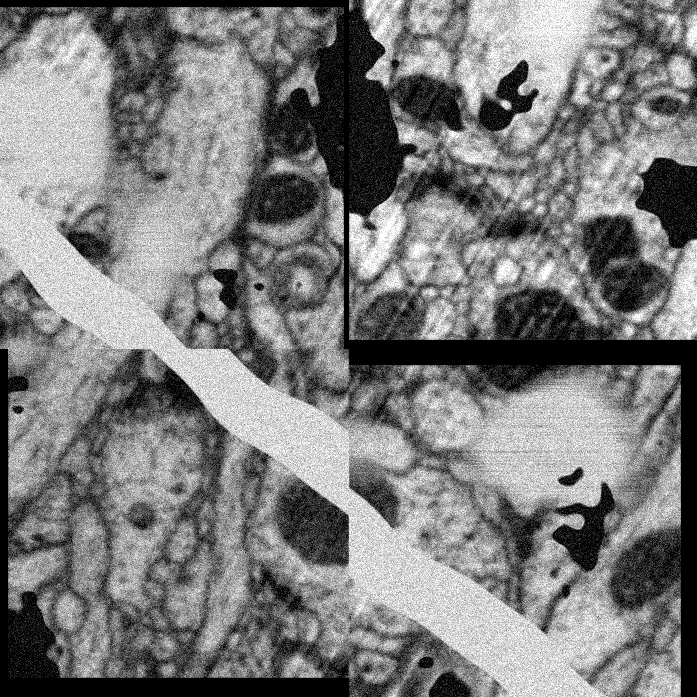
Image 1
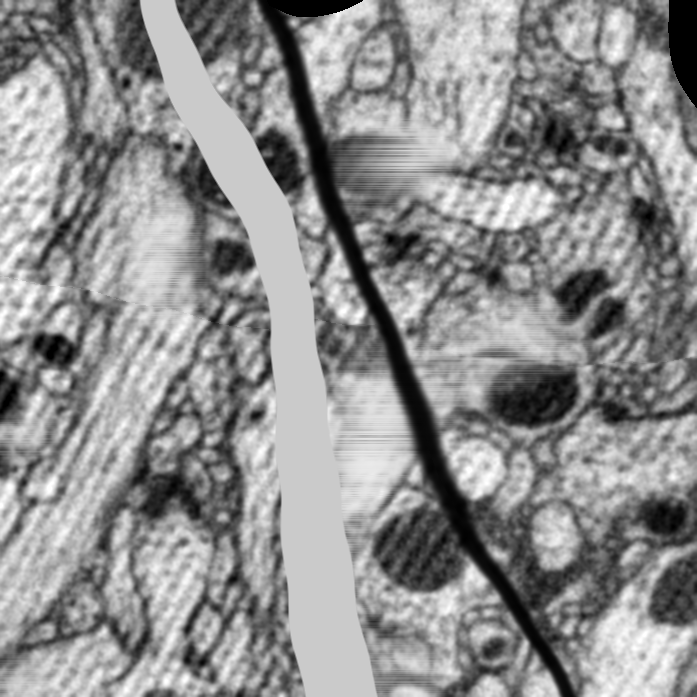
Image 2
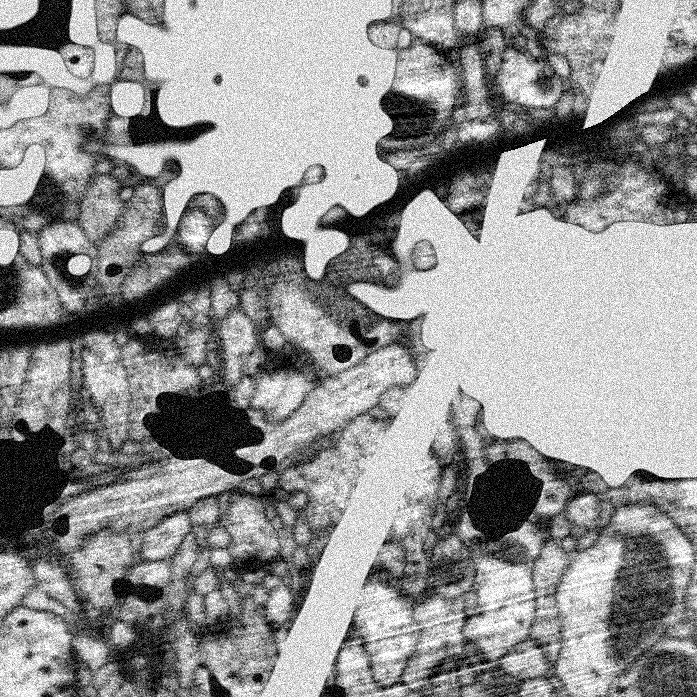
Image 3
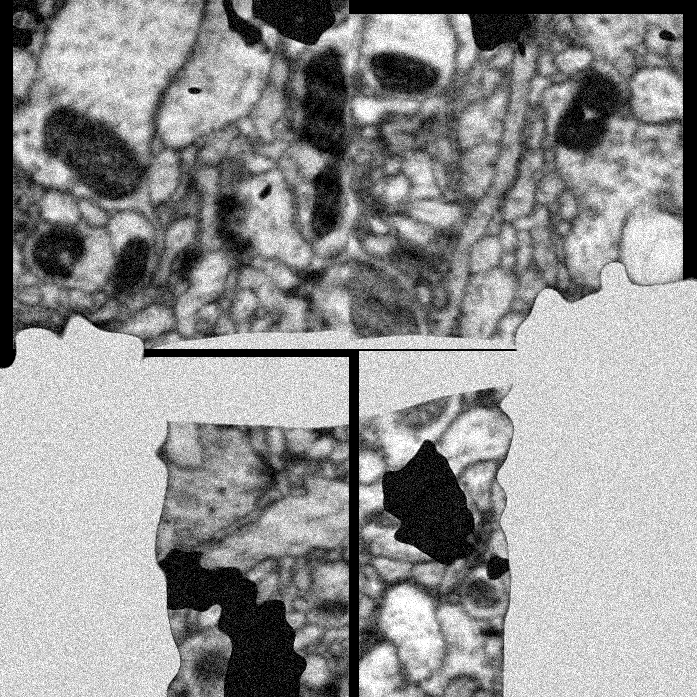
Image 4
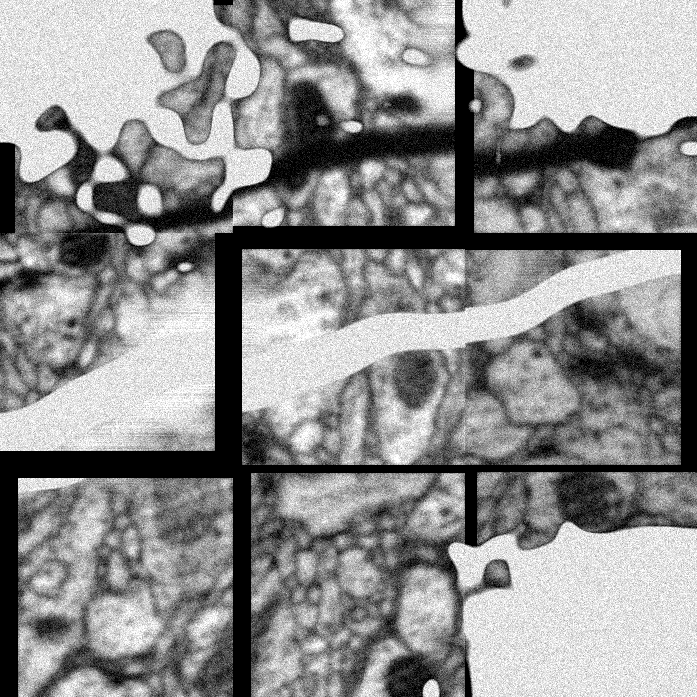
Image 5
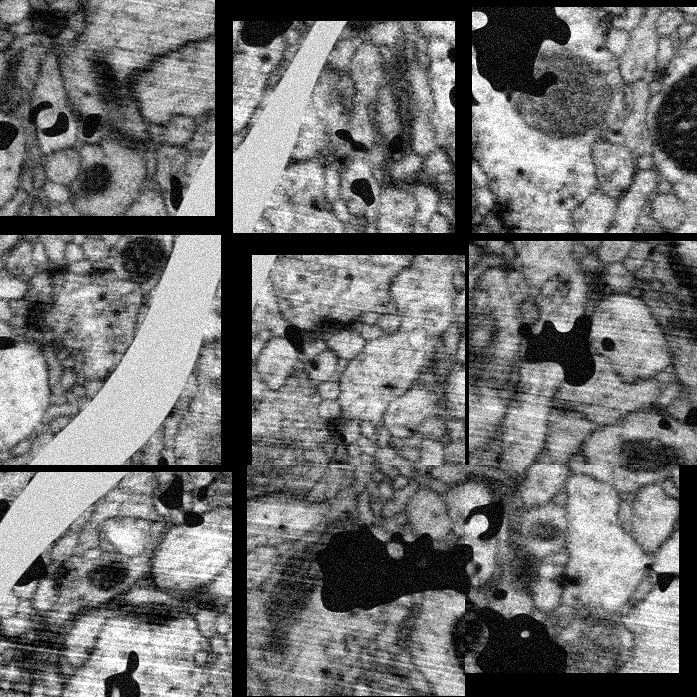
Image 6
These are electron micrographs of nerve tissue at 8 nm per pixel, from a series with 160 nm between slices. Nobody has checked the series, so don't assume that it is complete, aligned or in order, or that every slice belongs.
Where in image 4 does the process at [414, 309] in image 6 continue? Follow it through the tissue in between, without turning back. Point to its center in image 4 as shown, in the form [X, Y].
[363, 310]

